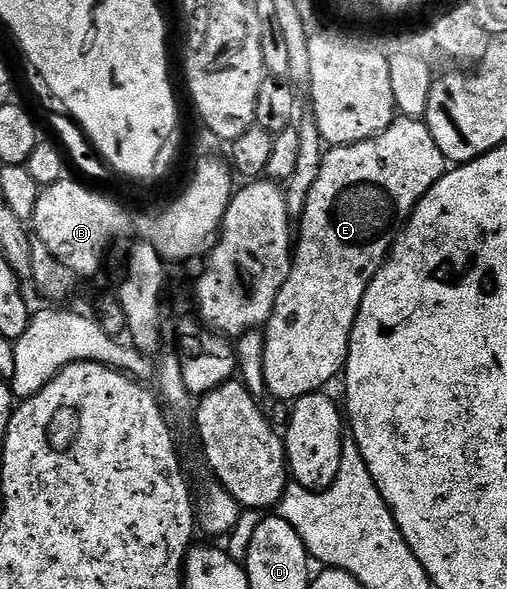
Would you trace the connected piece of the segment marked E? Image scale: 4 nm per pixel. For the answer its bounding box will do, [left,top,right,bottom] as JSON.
[263,116,448,404]

